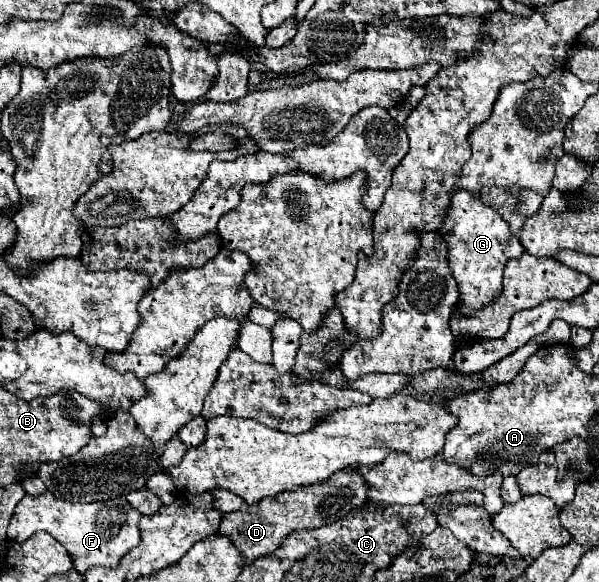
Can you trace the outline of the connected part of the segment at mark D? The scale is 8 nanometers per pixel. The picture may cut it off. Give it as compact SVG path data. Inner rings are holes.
M351 465L347 469L341 469L339 473L333 473L327 481L319 481L319 485L305 485L293 489L291 493L277 493L275 497L261 499L251 507L247 505L235 513L225 513L219 533L229 535L231 541L245 555L245 563L251 563L257 557L275 551L291 531L315 529L335 523L351 509L361 507L365 501L367 483L363 481L363 475L357 471L357 465Z

